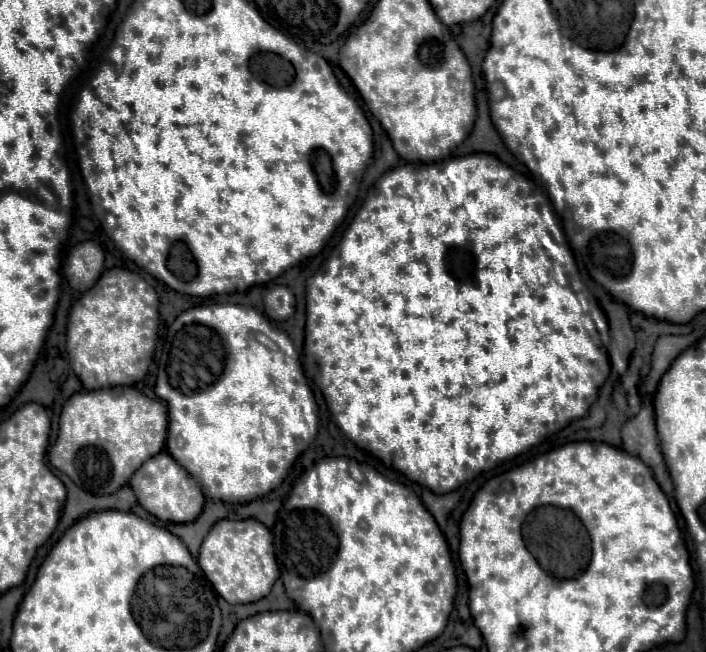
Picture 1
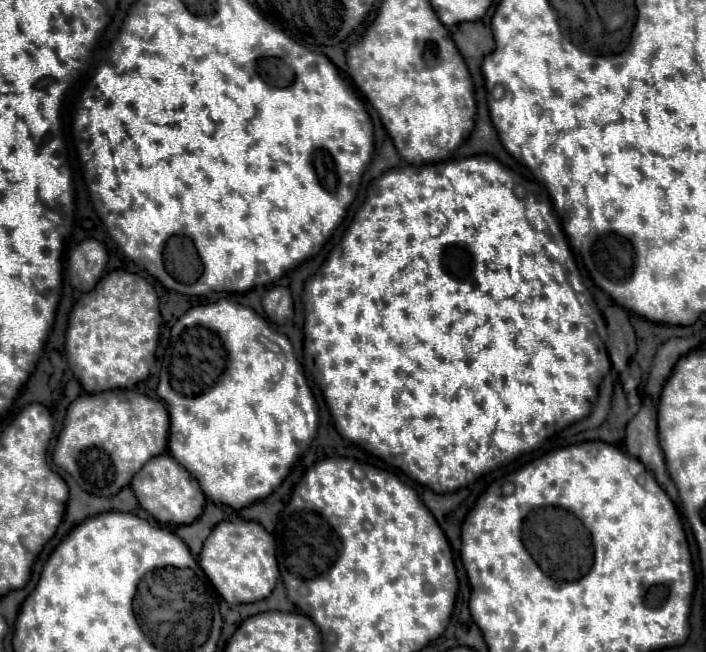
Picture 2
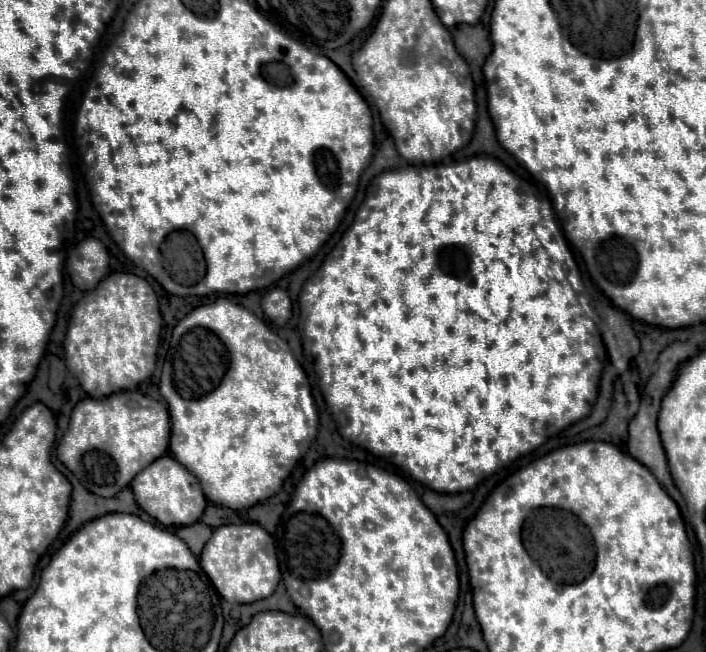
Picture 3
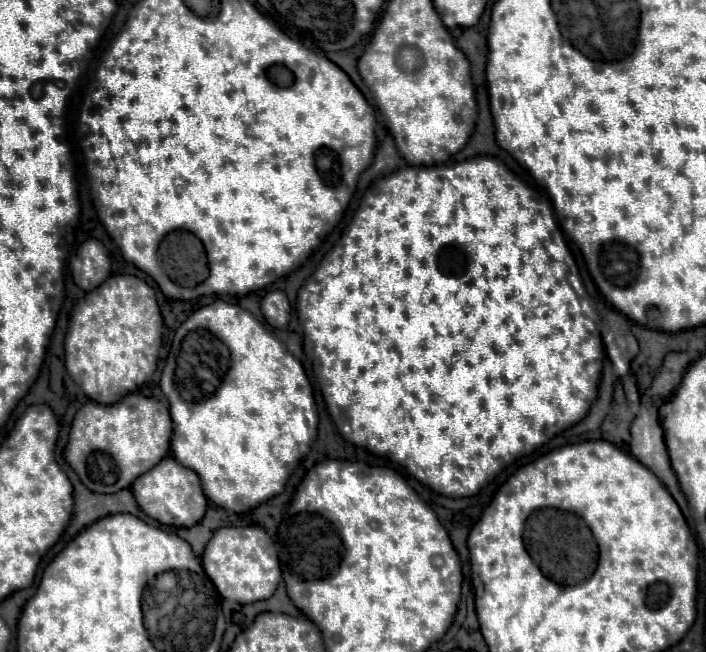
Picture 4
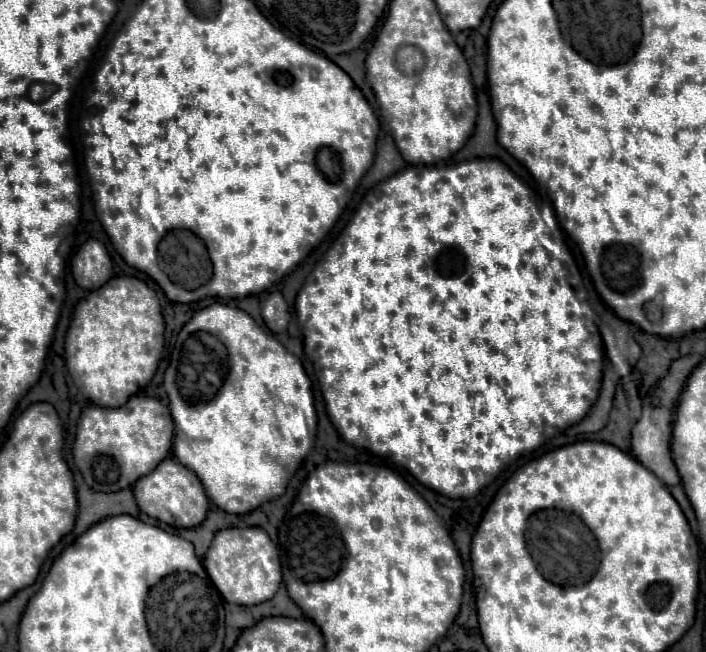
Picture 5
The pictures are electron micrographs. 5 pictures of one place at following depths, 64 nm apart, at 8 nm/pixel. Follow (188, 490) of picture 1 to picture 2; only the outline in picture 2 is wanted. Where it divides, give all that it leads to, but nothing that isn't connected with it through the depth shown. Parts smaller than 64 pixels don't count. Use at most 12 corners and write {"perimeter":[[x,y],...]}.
{"perimeter":[[170,454],[134,476],[140,506],[160,524],[192,524],[198,482]]}

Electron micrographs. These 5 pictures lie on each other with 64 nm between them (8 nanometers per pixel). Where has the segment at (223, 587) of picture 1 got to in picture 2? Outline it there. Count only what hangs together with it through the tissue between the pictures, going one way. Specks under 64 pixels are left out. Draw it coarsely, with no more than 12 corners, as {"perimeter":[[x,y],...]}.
{"perimeter":[[220,522],[198,562],[228,604],[266,598],[280,576],[258,522]]}

